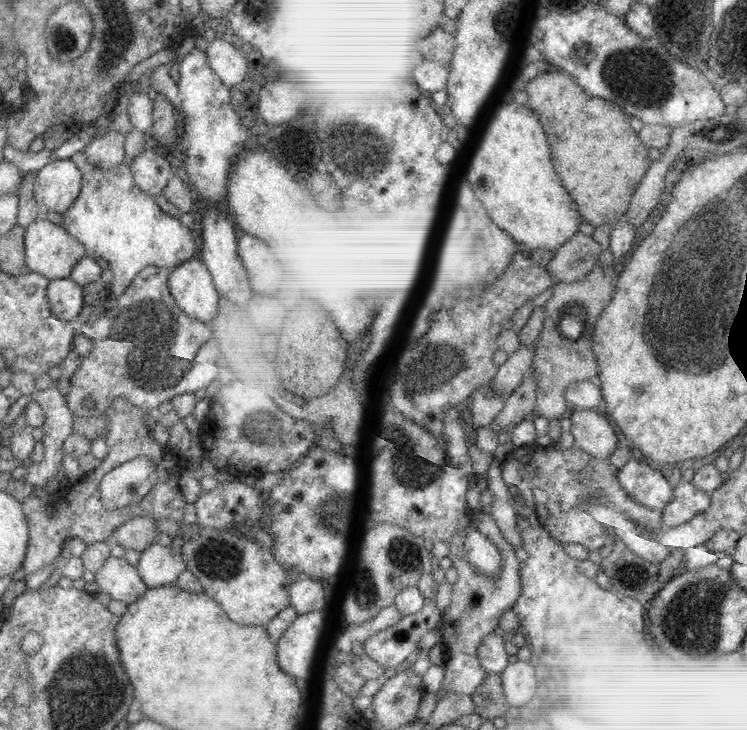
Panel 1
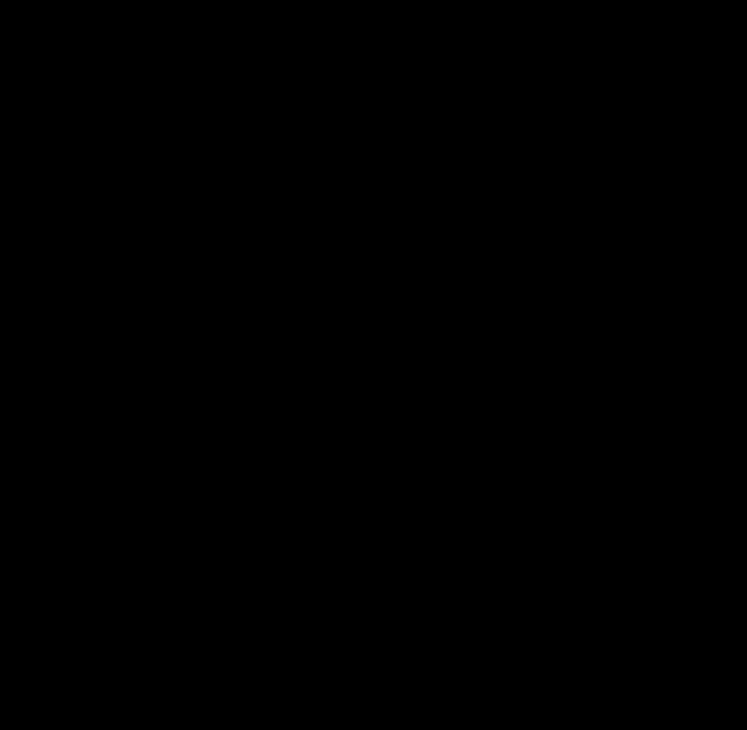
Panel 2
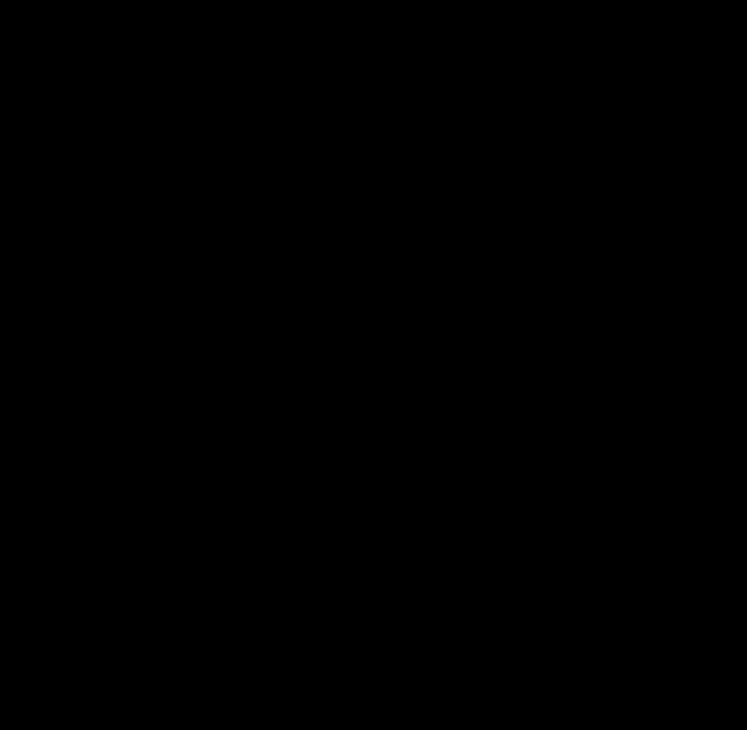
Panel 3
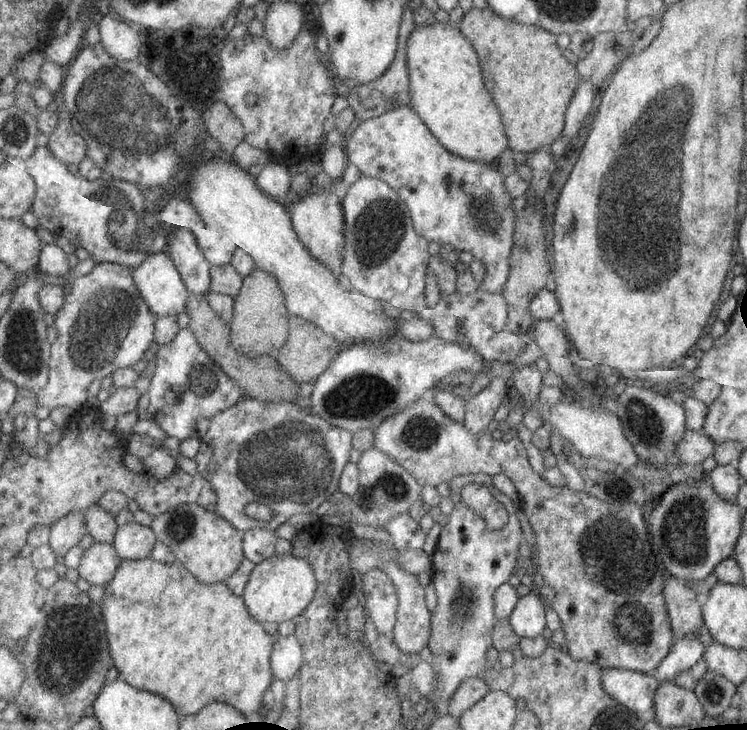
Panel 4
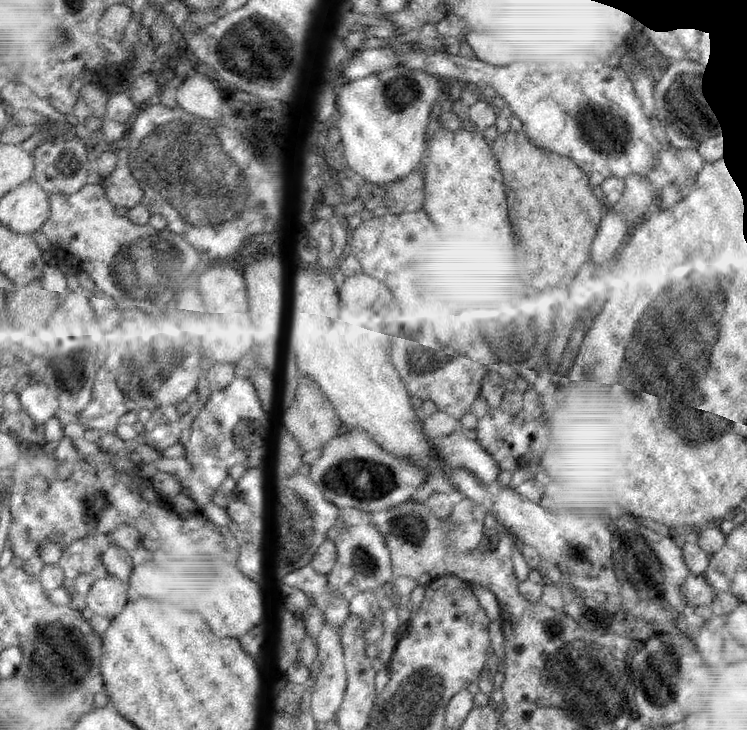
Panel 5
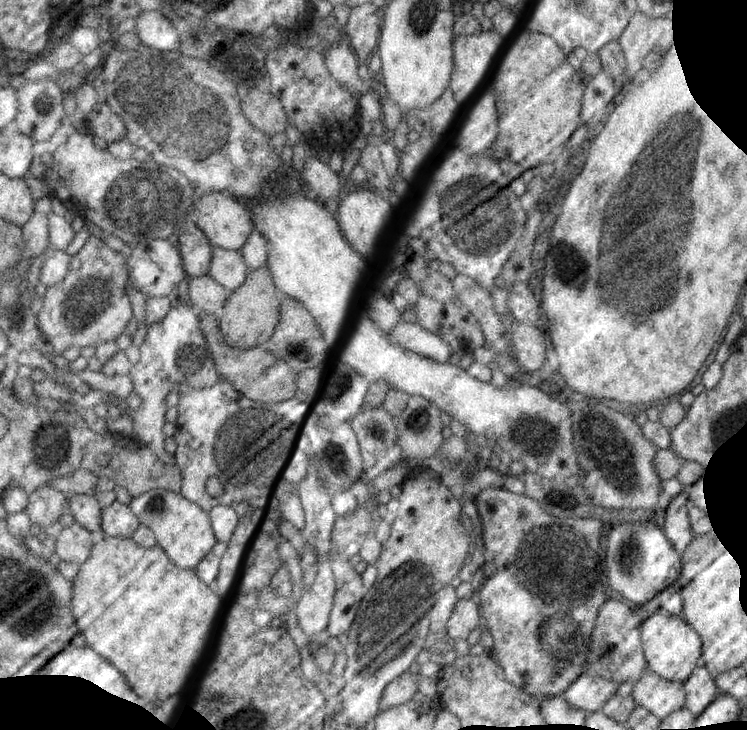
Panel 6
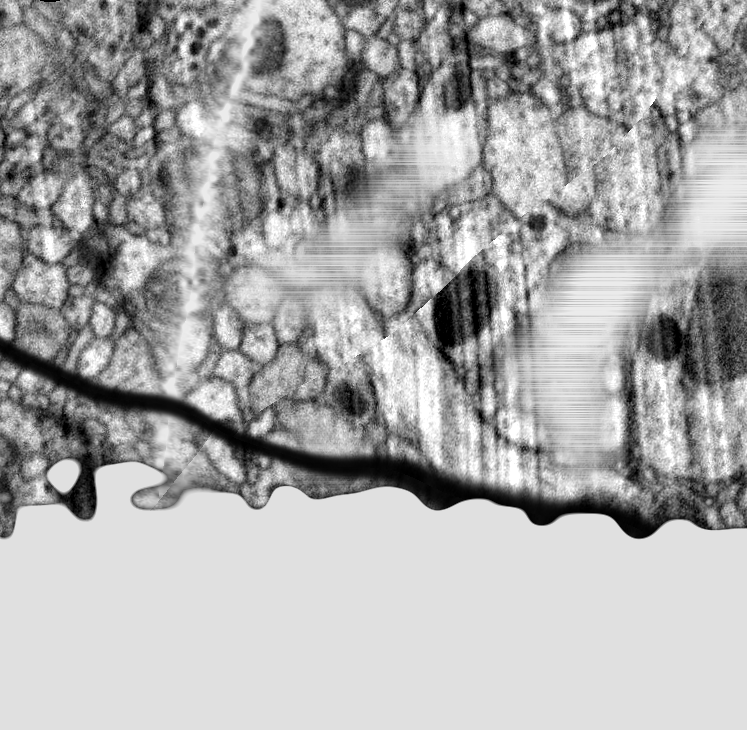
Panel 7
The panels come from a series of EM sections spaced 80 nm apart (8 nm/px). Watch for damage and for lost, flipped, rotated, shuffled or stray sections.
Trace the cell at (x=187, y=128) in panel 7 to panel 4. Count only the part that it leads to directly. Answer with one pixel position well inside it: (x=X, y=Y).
(x=119, y=39)

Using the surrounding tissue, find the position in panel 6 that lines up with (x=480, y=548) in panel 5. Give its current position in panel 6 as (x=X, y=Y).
(x=443, y=440)

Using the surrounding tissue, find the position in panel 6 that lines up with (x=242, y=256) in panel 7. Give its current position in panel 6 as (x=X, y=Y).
(x=210, y=184)

